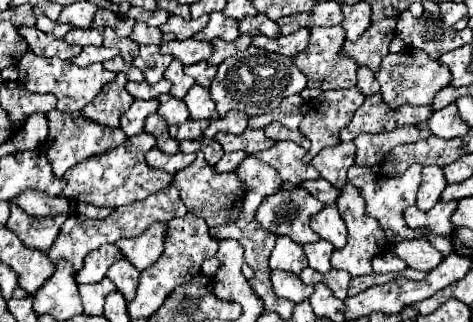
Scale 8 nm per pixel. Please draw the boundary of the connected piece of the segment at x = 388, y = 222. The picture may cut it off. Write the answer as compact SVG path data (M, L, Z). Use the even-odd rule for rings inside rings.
M414 163L412 167L408 167L404 171L404 175L400 175L400 177L384 177L380 173L374 173L368 167L362 167L362 165L352 165L348 169L348 183L354 185L360 191L360 195L364 197L364 201L366 201L366 215L380 223L386 239L392 245L396 245L400 241L406 241L406 239L408 241L412 241L412 239L428 239L432 243L432 247L440 251L442 257L448 257L454 251L454 247L450 243L450 237L436 235L436 233L432 233L428 229L410 229L406 225L406 221L404 221L406 207L416 203L416 191L420 187L420 181L422 181L422 165L420 163Z

